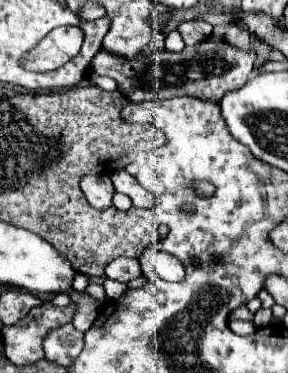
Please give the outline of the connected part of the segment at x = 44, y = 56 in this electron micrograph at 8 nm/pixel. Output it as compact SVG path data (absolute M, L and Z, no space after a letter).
M74 25L56 27L46 39L40 41L38 47L32 49L32 53L24 57L24 63L32 71L56 69L78 53L82 41L84 41L84 31L80 27Z

